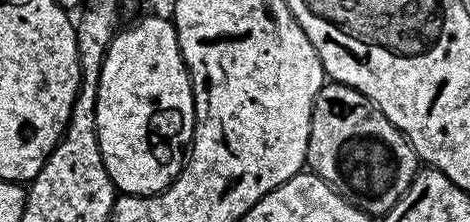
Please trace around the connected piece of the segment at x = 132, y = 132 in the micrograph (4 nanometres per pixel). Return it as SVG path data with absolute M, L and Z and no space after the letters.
M155 16L147 17L140 19L135 26L130 26L127 30L125 28L119 29L115 33L104 56L98 95L96 96L96 132L104 160L104 168L108 172L108 176L114 181L115 187L122 194L159 194L161 190L166 189L174 181L175 176L181 172L182 163L186 160L188 147L194 136L194 89L190 86L190 73L186 71L186 61L182 59L178 33L174 30L173 21Z

